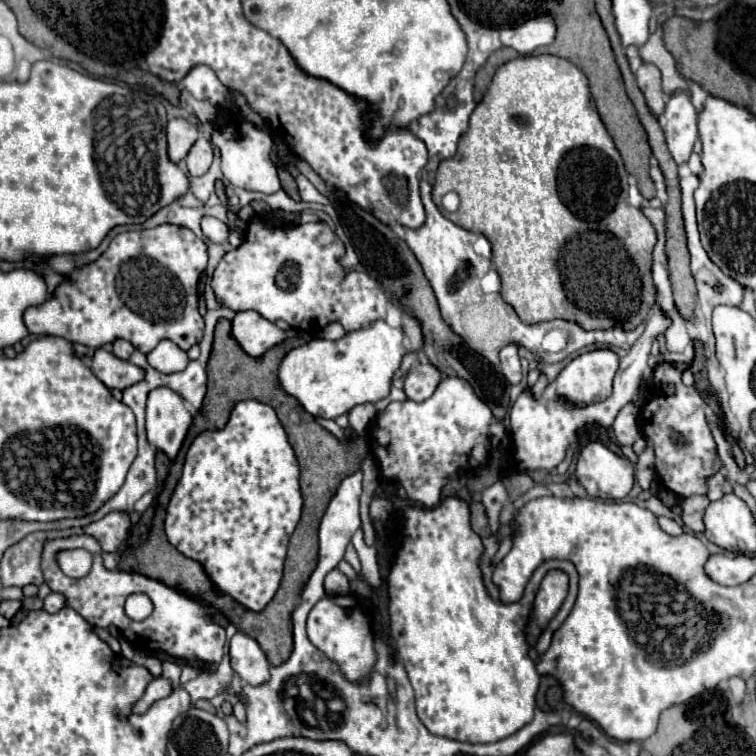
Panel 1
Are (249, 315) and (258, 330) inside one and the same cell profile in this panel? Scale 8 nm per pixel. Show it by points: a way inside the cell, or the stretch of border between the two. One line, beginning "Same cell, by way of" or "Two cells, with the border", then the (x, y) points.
Same cell, by way of (247, 327)

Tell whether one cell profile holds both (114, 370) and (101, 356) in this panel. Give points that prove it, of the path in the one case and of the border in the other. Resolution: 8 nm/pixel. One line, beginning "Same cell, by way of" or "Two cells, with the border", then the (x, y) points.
Same cell, by way of (109, 364)

